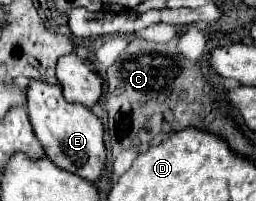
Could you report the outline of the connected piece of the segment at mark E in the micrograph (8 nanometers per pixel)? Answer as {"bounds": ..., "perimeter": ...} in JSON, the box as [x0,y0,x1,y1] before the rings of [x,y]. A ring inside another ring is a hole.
{"bounds":[26,80,106,182],"perimeter":[[[30,80],[26,92],[28,116],[34,128],[38,142],[44,148],[44,154],[62,170],[78,174],[88,182],[94,182],[104,166],[106,166],[106,148],[104,148],[104,128],[98,116],[92,114],[90,108],[84,104],[66,102],[62,96],[60,86],[50,86],[42,80]]]}

